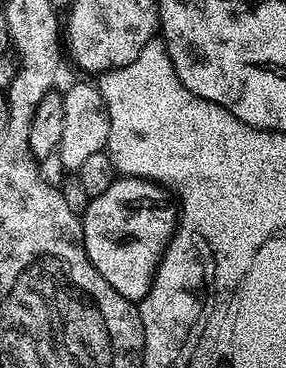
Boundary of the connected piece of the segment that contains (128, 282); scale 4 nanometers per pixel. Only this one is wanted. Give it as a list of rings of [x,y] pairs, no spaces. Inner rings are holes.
[[[118,177],[111,189],[90,199],[80,216],[79,238],[91,265],[99,269],[103,281],[107,281],[115,293],[139,301],[151,289],[157,266],[177,227],[178,218],[178,208],[170,192],[161,184],[151,183],[148,179]]]

